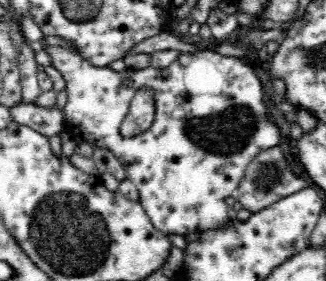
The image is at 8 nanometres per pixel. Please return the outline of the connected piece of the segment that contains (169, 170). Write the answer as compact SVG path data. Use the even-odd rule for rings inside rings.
M42 44L42 48L50 57L50 64L53 66L65 80L65 88L68 91L68 98L66 104L63 106L64 120L63 130L66 134L70 135L72 140L76 143L87 142L96 149L108 149L108 151L114 153L114 156L119 160L120 164L124 166L126 176L130 179L136 188L138 189L138 202L142 205L144 212L148 215L150 222L158 231L162 231L164 235L180 235L183 236L186 241L188 238L194 238L194 236L200 236L204 232L210 232L212 230L222 230L222 228L228 228L233 220L233 212L231 208L226 205L226 198L231 195L236 195L240 181L245 175L245 170L253 160L253 158L259 152L272 148L280 142L280 130L278 125L272 121L272 117L268 114L266 106L262 101L264 96L264 78L254 73L254 70L248 65L243 64L241 59L234 58L232 56L224 56L216 51L198 50L196 53L179 53L178 60L172 62L170 66L163 69L156 67L146 67L144 69L132 70L127 68L125 71L116 72L110 67L96 67L92 66L88 62L87 58L80 56L75 51L70 51L64 47L58 45L45 45ZM138 90L150 90L152 93L152 101L154 101L154 120L150 128L139 135L133 137L125 137L121 133L121 124L126 115L128 114L128 108L130 108L131 100Z

